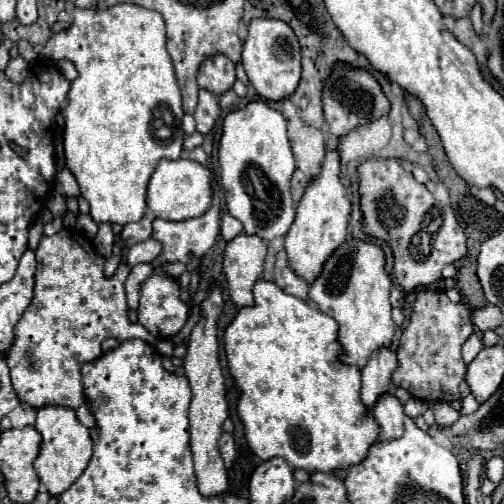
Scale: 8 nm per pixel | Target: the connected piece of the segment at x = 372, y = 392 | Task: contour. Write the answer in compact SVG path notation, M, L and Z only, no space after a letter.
M382 346L374 352L362 370L362 402L372 408L378 396L390 390L390 378L396 368L396 350L392 346Z

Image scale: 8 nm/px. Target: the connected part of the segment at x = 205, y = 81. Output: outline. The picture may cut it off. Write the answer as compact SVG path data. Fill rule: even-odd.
M214 54L200 64L200 70L198 70L200 88L220 96L228 92L234 82L236 82L236 64L228 56Z

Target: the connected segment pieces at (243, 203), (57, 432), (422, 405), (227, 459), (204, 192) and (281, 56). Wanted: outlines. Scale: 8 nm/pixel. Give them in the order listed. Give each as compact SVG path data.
M252 100L246 108L230 112L224 120L218 160L228 214L240 220L244 232L250 236L254 234L262 240L284 236L294 222L290 178L296 170L286 136L286 118L264 100Z
M46 406L38 408L36 412L36 430L42 434L42 448L40 456L34 462L36 474L40 482L46 486L50 496L60 496L64 490L68 490L80 474L86 470L90 458L92 458L92 438L86 426L82 426L76 420L74 410L60 408L60 406Z
M410 398L410 400L404 404L404 412L406 412L410 418L416 418L416 416L424 414L426 410L428 410L428 402L424 402L424 400Z
M224 432L224 434L220 436L218 446L220 446L220 454L222 454L222 460L224 460L224 466L230 468L232 462L234 462L234 458L236 458L236 448L234 448L234 438L232 438L232 434Z
M160 160L156 166L148 190L146 190L146 206L154 212L156 218L162 220L188 220L200 216L208 210L212 200L210 190L210 172L202 164L194 160Z
M254 18L248 26L248 38L242 48L242 66L260 98L278 102L292 96L300 80L300 46L292 28L282 20Z

